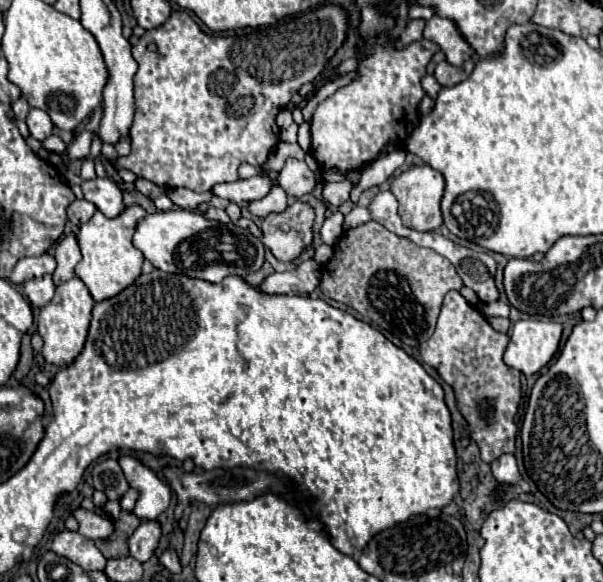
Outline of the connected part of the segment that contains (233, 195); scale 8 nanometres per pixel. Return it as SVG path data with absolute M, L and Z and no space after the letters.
M253 176L249 180L237 180L237 182L223 182L223 184L211 188L211 192L215 196L235 202L239 206L243 206L245 202L259 200L259 198L267 196L269 190L271 190L269 178L261 178L261 176Z

